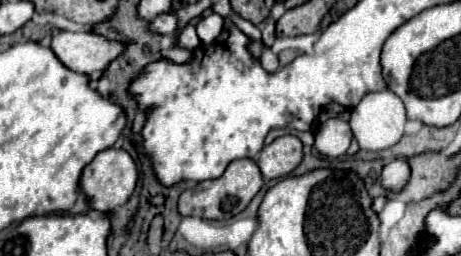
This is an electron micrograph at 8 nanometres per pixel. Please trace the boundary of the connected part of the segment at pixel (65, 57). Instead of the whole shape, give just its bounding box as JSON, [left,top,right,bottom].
[51,31,123,73]

